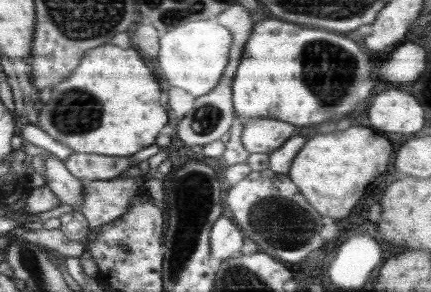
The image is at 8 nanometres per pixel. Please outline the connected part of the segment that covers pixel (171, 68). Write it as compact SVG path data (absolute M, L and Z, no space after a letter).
M217 18L188 22L166 32L160 42L158 66L164 78L174 87L183 88L193 94L195 98L210 93L224 76L224 70L229 64L229 53L233 45L232 34L224 28Z

